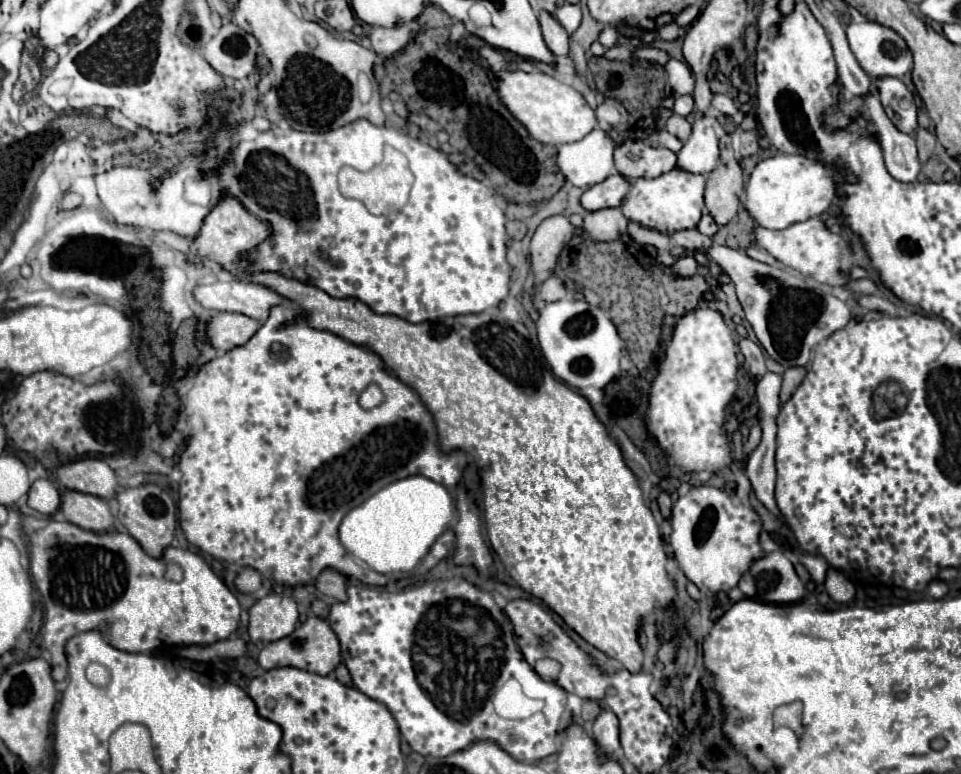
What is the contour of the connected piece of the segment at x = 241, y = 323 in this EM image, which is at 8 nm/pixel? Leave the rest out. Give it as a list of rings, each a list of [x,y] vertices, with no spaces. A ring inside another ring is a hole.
[[[220,312],[212,316],[206,324],[206,338],[218,352],[228,352],[230,348],[246,344],[250,336],[258,330],[258,322],[242,314]]]

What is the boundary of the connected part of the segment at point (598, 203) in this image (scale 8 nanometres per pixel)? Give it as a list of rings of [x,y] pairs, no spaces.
[[[614,174],[606,180],[602,180],[596,186],[590,186],[582,198],[580,204],[584,206],[586,212],[596,212],[602,208],[618,208],[622,198],[628,192],[628,180],[620,174]]]

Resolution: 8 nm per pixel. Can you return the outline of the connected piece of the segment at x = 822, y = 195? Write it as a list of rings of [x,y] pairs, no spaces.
[[[778,154],[766,160],[760,160],[750,174],[746,186],[744,208],[752,216],[754,224],[768,230],[784,230],[796,222],[804,222],[824,214],[836,194],[836,184],[844,180],[844,174],[808,160],[806,156]]]

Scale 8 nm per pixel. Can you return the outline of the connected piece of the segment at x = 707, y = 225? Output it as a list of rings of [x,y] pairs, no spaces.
[[[704,210],[704,214],[702,214],[702,220],[698,224],[698,230],[702,234],[706,234],[706,236],[714,236],[718,232],[718,224],[714,222],[714,218],[712,218],[712,214],[708,210]]]

